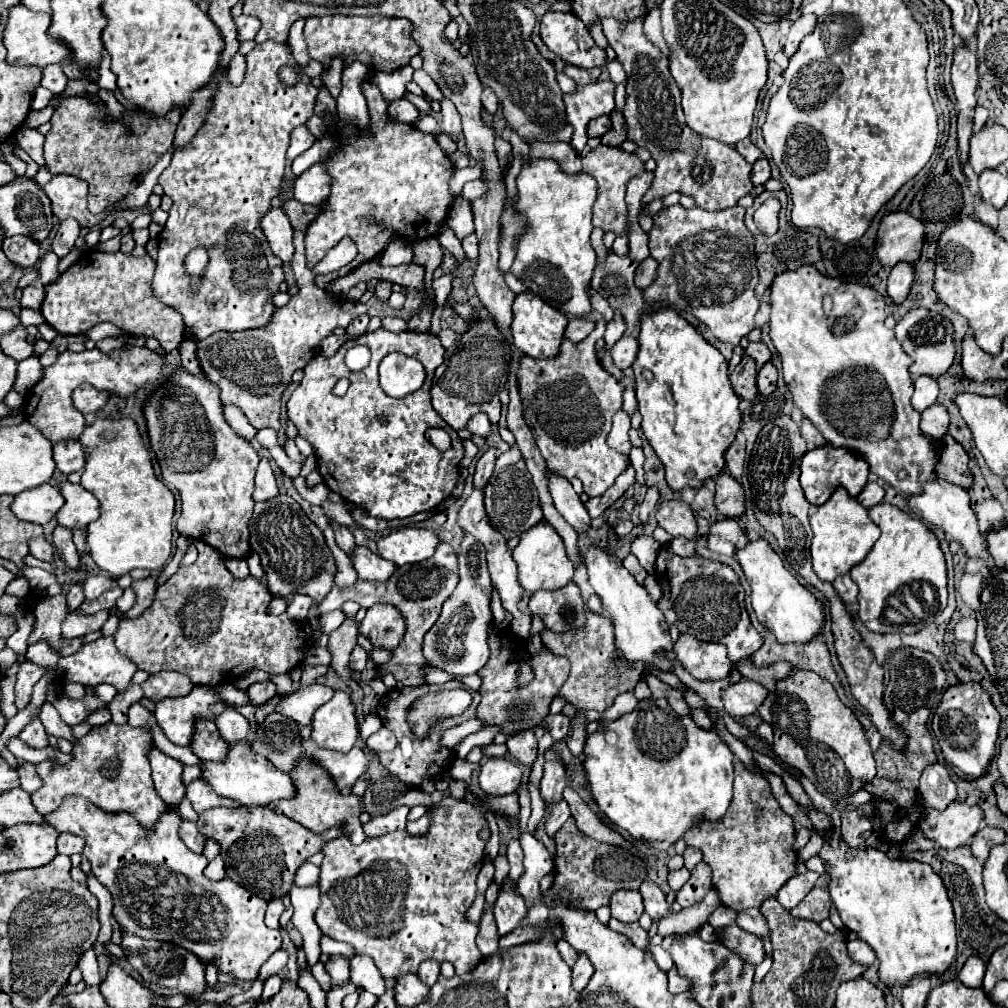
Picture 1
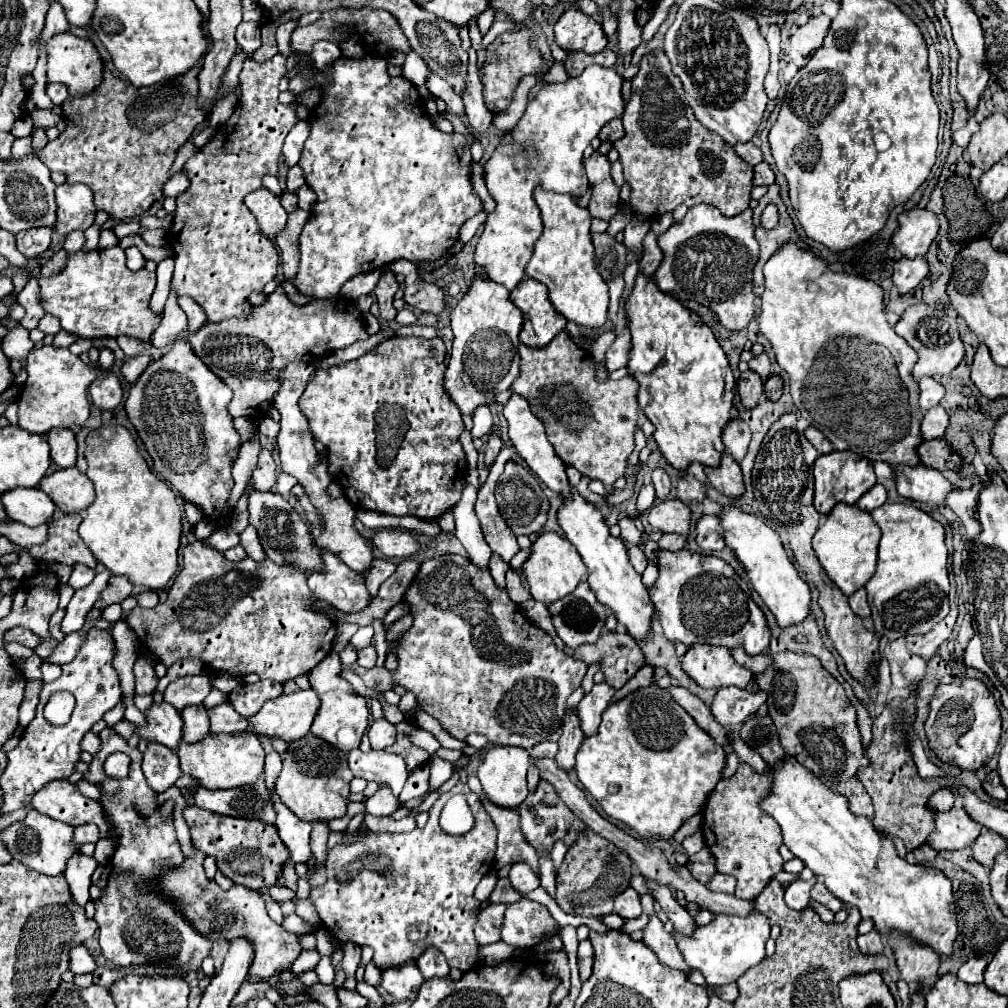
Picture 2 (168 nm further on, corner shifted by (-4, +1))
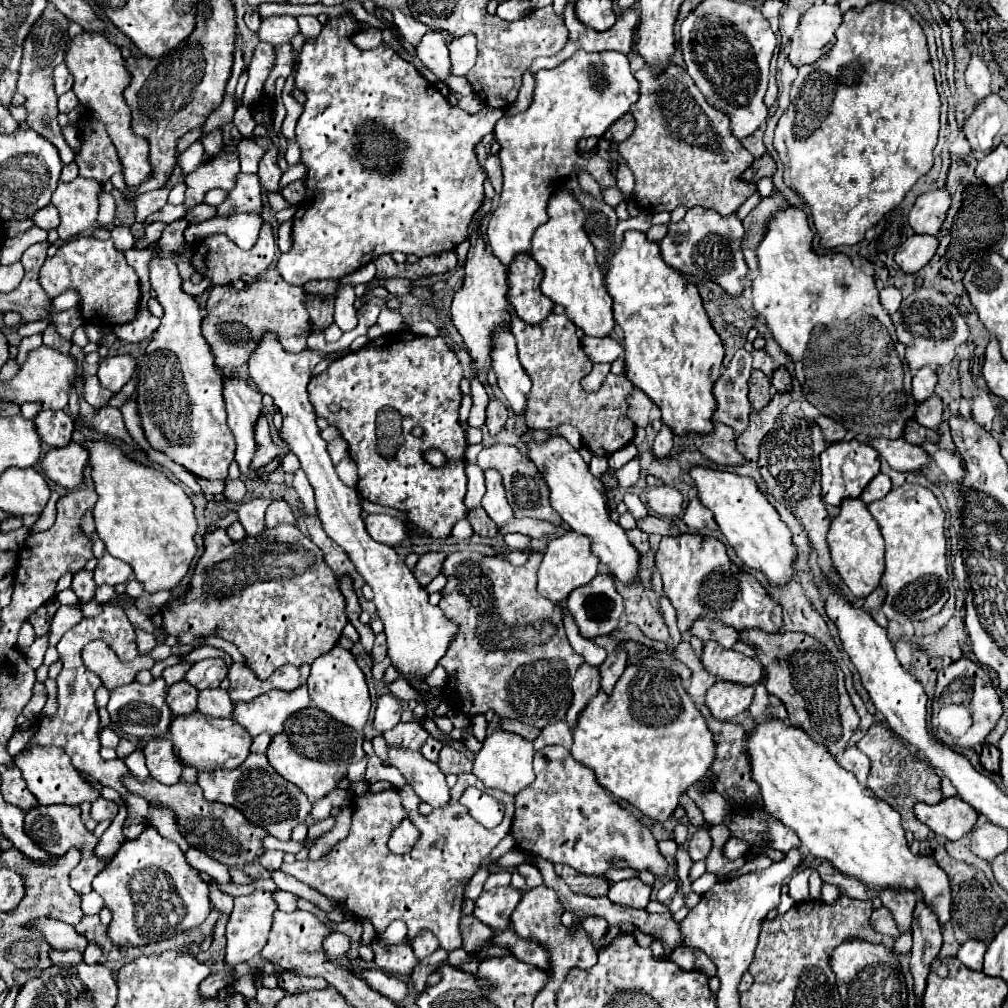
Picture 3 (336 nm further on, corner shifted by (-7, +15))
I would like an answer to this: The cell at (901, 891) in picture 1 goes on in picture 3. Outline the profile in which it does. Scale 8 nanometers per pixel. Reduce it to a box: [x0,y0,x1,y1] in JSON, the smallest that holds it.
[745,717,951,925]

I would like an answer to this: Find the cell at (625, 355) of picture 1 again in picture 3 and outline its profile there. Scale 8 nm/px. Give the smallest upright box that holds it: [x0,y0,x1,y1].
[581,337,623,363]

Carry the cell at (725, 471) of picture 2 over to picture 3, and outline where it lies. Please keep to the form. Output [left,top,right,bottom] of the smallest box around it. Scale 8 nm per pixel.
[693,423,745,465]

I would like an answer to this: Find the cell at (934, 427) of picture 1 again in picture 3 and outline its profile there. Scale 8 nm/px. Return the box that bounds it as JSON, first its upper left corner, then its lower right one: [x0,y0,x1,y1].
[915,395,943,429]

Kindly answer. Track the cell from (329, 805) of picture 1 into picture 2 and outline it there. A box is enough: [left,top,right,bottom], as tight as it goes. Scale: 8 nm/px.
[276,735,354,821]

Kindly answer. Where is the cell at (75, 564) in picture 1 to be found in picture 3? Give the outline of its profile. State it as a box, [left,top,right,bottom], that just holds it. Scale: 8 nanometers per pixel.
[71,571,95,603]

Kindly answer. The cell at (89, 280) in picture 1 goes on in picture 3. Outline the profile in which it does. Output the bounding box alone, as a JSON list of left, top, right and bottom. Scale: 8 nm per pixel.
[41,235,139,327]

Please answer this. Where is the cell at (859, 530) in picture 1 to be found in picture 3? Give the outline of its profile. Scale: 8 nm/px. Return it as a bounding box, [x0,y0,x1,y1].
[827,499,885,599]

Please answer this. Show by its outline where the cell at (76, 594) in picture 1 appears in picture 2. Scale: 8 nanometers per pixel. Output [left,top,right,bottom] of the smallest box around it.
[49,609,66,641]

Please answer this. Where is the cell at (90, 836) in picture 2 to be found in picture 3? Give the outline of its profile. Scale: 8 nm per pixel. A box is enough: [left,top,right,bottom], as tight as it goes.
[91,799,119,821]

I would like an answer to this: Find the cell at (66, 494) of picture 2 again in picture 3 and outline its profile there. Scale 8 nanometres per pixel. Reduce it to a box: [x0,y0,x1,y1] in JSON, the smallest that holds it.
[41,441,89,489]

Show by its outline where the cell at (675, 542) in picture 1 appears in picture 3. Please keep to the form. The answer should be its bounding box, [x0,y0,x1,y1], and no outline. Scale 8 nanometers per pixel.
[637,515,679,535]

